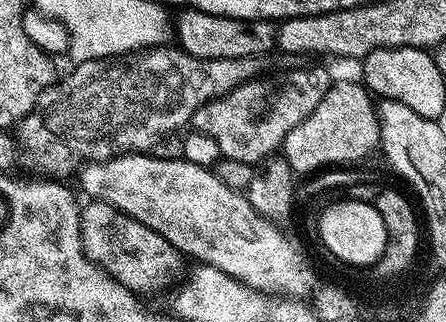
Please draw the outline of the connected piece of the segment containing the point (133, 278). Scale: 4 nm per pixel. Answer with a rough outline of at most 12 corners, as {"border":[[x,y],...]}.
{"border":[[112,205],[81,212],[84,253],[129,291],[154,291],[180,252]]}

